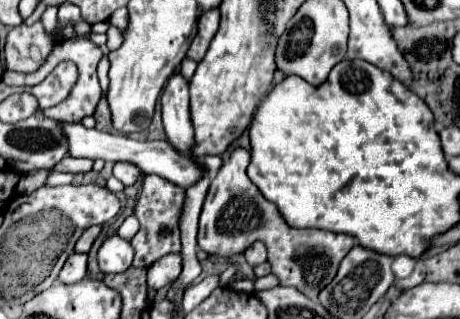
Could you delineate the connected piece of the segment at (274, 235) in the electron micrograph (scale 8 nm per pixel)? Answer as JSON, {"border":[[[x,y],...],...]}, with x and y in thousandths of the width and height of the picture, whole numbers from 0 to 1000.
{"border":[[[511,464],[498,502],[485,508],[485,520],[476,527],[437,658],[428,771],[454,796],[502,809],[528,790],[554,752],[567,752],[580,771],[585,828],[593,840],[593,859],[611,878],[611,897],[637,897],[667,934],[685,940],[693,909],[711,897],[711,884],[720,884],[720,871],[733,859],[737,821],[772,771],[772,746],[715,721],[654,721],[624,708],[602,646],[580,633],[563,589],[541,564],[533,539],[541,502],[541,470]]]}

